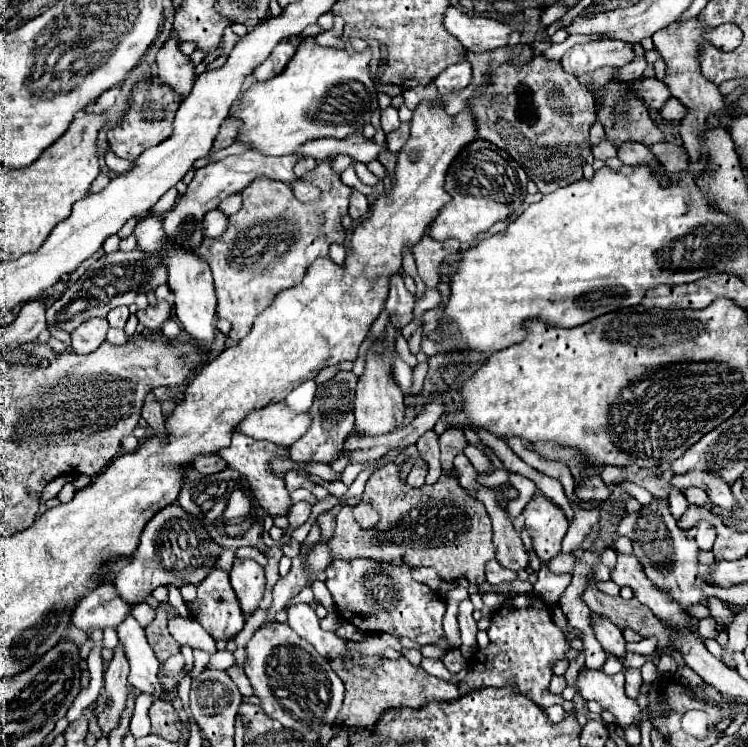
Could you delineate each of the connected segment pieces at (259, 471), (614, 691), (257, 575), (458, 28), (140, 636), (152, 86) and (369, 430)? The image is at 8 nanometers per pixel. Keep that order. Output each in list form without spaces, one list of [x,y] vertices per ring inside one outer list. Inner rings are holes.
[[[234,432],[232,434],[232,444],[228,448],[218,450],[216,454],[228,464],[228,468],[240,472],[246,478],[246,482],[248,482],[248,486],[252,490],[252,496],[260,502],[260,506],[268,514],[284,514],[284,516],[288,514],[290,494],[284,488],[284,480],[278,478],[278,476],[274,476],[272,470],[270,470],[270,466],[268,466],[268,460],[272,456],[288,456],[288,450],[286,448],[280,448],[276,444],[268,444],[264,440],[252,440],[248,436],[240,436],[240,432]]]
[[[586,670],[578,676],[578,688],[584,700],[596,700],[604,710],[612,712],[620,730],[642,726],[642,708],[624,692],[624,670],[613,676],[602,670]]]
[[[234,558],[234,566],[230,570],[230,584],[236,592],[242,614],[252,616],[264,598],[264,568],[256,560]]]
[[[450,4],[444,12],[442,26],[460,40],[460,44],[476,54],[488,52],[492,48],[508,44],[508,36],[512,32],[512,26],[498,22],[494,18],[482,18],[482,16],[470,16],[462,12],[462,6]]]
[[[128,614],[124,618],[124,622],[118,624],[116,632],[118,632],[118,640],[124,648],[126,660],[130,662],[128,682],[134,688],[138,688],[140,692],[150,692],[154,698],[160,698],[160,694],[162,694],[160,680],[158,680],[160,662],[146,640],[144,628],[134,620],[134,616]]]
[[[152,78],[150,82],[144,82],[144,84],[136,84],[132,92],[128,114],[120,120],[116,128],[108,132],[110,150],[116,156],[134,162],[146,148],[160,144],[160,140],[166,140],[172,134],[172,120],[174,120],[178,104],[180,100],[176,100],[176,94],[160,86],[158,78]]]
[[[372,350],[366,356],[366,370],[358,378],[356,398],[354,398],[354,414],[356,414],[356,436],[382,436],[394,432],[404,420],[404,396],[400,390],[388,380],[388,372],[384,372],[384,364],[372,356]]]

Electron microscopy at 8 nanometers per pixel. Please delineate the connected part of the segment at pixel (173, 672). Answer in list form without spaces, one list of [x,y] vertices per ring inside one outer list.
[[[174,654],[170,656],[166,662],[162,662],[162,668],[164,668],[164,676],[166,678],[174,678],[176,684],[180,682],[180,672],[184,668],[184,658],[182,654]]]

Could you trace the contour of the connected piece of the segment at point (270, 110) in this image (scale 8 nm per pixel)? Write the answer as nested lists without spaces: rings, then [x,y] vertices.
[[[314,42],[300,44],[294,60],[286,66],[286,70],[264,84],[252,84],[240,98],[240,110],[234,118],[242,120],[242,130],[238,142],[248,142],[250,148],[266,152],[268,156],[284,156],[294,152],[296,146],[304,144],[304,140],[314,138],[348,138],[352,134],[362,132],[366,124],[370,124],[372,114],[378,110],[378,92],[370,74],[372,48],[362,52],[348,52],[348,48],[324,48]]]

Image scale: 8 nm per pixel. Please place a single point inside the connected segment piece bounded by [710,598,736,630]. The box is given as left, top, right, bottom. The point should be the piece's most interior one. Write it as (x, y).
(720, 613)

